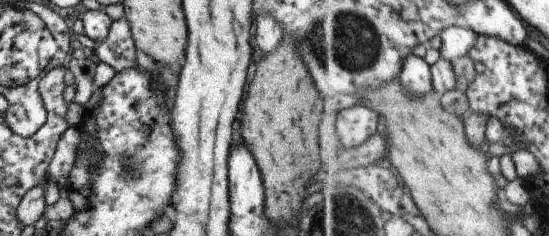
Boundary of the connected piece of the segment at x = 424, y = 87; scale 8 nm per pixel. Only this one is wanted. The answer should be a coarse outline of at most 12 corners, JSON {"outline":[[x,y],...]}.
{"outline":[[410,54],[400,74],[412,96],[433,88],[432,66]]}

